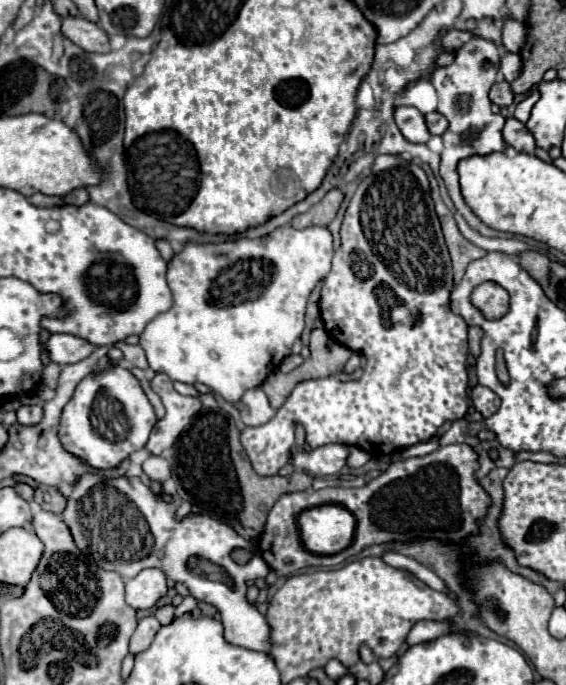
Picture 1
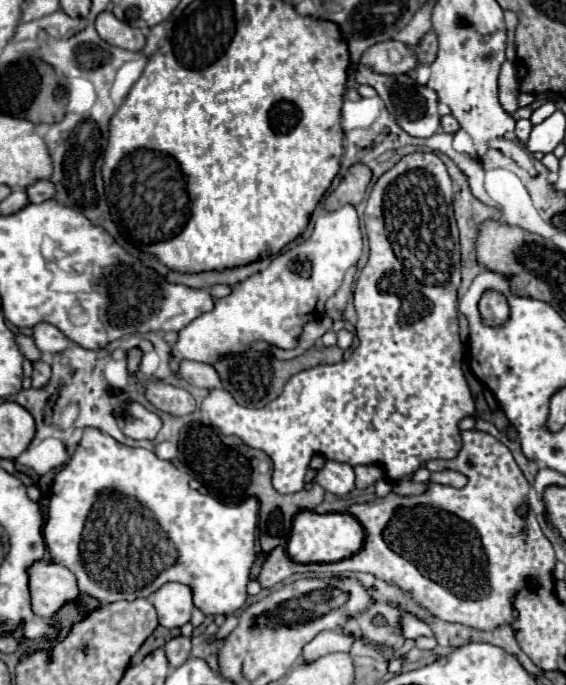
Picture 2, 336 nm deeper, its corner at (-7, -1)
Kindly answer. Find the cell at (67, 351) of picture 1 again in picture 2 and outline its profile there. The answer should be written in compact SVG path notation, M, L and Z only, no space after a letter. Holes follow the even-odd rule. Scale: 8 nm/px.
M38 323L32 327L32 339L36 343L36 347L42 353L60 353L70 345L70 339L66 339L66 335L62 335L62 331L58 331L54 325L50 323Z

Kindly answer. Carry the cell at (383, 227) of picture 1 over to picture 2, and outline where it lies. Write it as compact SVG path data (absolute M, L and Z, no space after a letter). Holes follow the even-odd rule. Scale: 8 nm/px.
M416 151L416 153L402 157L372 187L372 193L368 197L368 205L364 211L364 223L366 223L366 231L368 231L368 239L370 239L370 259L368 259L366 267L360 271L358 283L356 283L354 307L356 307L356 315L358 315L356 333L358 333L360 345L354 349L350 359L346 359L344 365L316 365L312 369L306 369L306 371L292 375L290 381L286 383L282 395L278 395L278 399L274 399L272 403L268 403L262 409L248 409L248 407L238 405L234 401L234 397L224 389L212 389L202 401L202 411L208 413L212 427L218 427L224 435L236 435L246 445L250 445L254 449L262 449L266 455L270 455L270 459L274 461L272 483L274 483L274 489L278 493L296 493L296 491L304 489L304 475L306 475L306 469L308 469L310 459L314 455L324 455L326 459L348 463L352 467L378 463L384 467L386 479L392 483L396 483L400 479L410 479L414 475L414 471L422 463L426 463L428 459L454 459L458 455L458 451L462 449L458 423L464 417L474 415L474 399L470 395L468 383L466 383L464 373L462 373L462 357L464 355L462 355L462 341L458 335L458 317L456 317L456 289L460 285L460 243L458 243L456 219L452 213L452 181L450 181L450 175L446 171L446 165L434 153Z

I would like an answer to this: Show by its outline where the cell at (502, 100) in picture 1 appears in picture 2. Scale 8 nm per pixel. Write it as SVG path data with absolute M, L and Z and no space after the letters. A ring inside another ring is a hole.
M506 60L500 69L500 81L498 81L498 95L500 95L500 105L508 111L514 113L518 109L518 78L514 62Z

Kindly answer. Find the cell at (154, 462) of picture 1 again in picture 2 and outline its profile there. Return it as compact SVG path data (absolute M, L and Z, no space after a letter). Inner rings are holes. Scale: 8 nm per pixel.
M164 441L164 443L156 445L156 447L154 447L154 451L156 451L156 455L158 455L160 459L174 459L174 457L176 457L176 453L178 453L176 445L174 445L174 443L168 443L168 441Z

